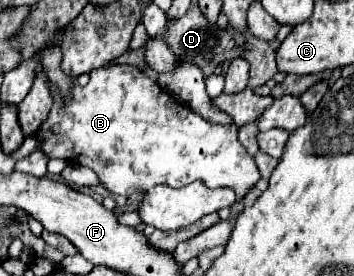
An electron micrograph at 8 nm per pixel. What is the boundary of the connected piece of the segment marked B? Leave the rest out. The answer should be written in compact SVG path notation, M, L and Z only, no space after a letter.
M105 65L105 67L99 67L99 69L95 69L93 73L91 73L91 79L89 79L89 83L85 85L85 87L81 87L81 85L73 85L73 99L71 99L71 103L67 105L67 107L61 107L59 105L59 91L57 91L57 87L51 83L51 95L55 97L55 105L53 105L53 109L51 109L51 113L49 113L49 117L47 117L47 121L39 127L39 131L37 131L37 137L41 139L43 137L43 151L49 155L49 157L63 157L63 159L67 159L67 161L75 161L75 163L81 163L81 165L85 165L85 167L91 167L95 173L97 173L97 177L101 179L101 183L111 191L111 193L115 193L115 195L125 195L125 197L129 197L131 193L135 193L135 191L141 191L141 193L147 193L151 187L155 187L155 185L159 185L159 183L165 183L165 185L171 185L171 187L183 187L183 185L189 185L191 181L203 181L203 183L207 183L209 187L231 187L231 189L235 189L235 193L237 193L237 201L259 181L259 171L257 171L257 165L255 165L255 161L253 161L253 157L249 157L247 155L247 151L245 151L245 147L239 143L239 139L237 139L237 125L229 125L229 127L219 127L219 125L213 125L213 123L207 123L205 119L201 119L199 115L195 115L187 105L183 105L183 103L179 103L175 97L169 97L155 81L151 81L141 69L137 69L137 67L131 67L131 65Z

